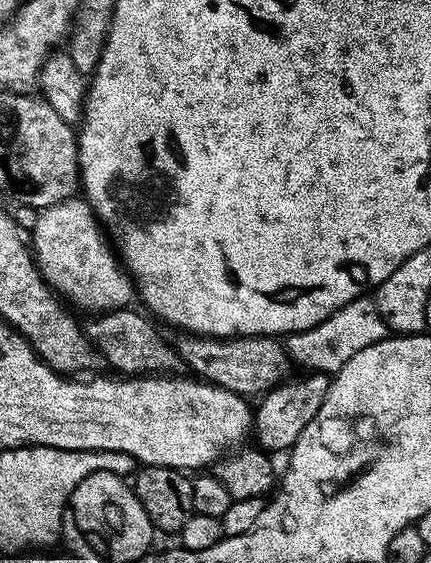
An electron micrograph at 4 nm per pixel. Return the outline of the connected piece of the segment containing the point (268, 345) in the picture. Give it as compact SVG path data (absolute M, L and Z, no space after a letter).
M188 334L175 339L174 345L180 353L180 361L189 366L193 375L214 386L221 386L241 396L256 394L263 396L273 386L280 385L289 377L290 359L288 351L280 346L275 337L257 336L254 338L206 338L198 334Z

